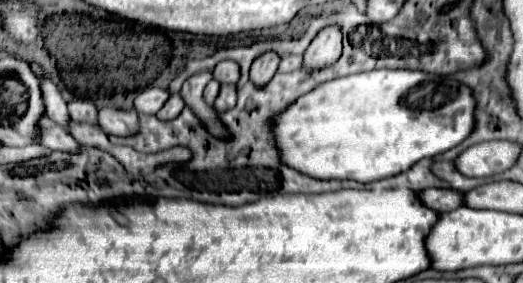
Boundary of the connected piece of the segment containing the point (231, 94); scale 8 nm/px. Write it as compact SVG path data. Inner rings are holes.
M222 85L222 89L220 89L220 95L218 95L218 99L216 99L216 103L214 103L214 107L222 113L222 111L228 111L228 109L232 109L234 105L236 105L236 87L232 87L232 85Z

